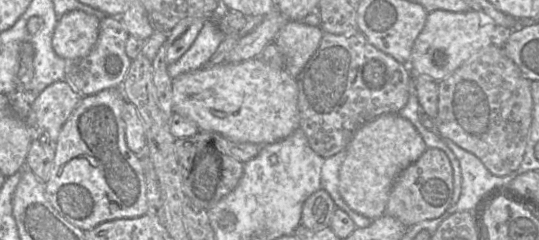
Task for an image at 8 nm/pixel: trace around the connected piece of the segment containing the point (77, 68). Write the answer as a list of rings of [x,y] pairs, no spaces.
[[[110,16],[101,18],[98,39],[94,47],[87,56],[67,62],[65,80],[83,96],[109,88],[121,88],[132,63],[125,50],[128,37],[129,33],[119,18]]]

